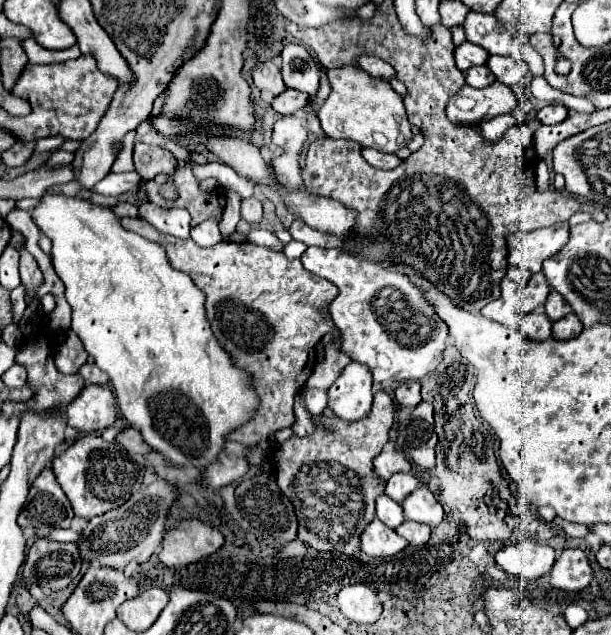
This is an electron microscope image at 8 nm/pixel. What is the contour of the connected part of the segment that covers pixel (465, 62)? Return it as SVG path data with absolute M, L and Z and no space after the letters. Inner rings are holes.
M463 42L461 46L455 48L455 60L457 60L457 68L461 72L465 72L477 64L487 64L487 58L489 58L487 50L483 50L477 44L471 44L471 42Z

